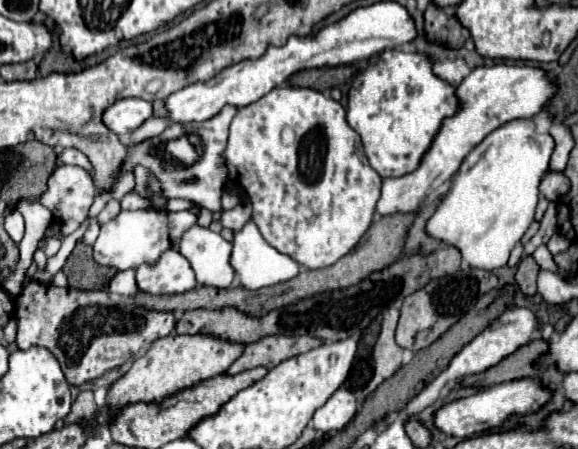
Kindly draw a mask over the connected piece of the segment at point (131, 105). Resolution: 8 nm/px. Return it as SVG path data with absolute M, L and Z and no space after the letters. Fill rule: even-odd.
M122 98L116 100L102 112L102 122L116 136L126 138L136 130L144 120L152 116L152 104L140 98Z

